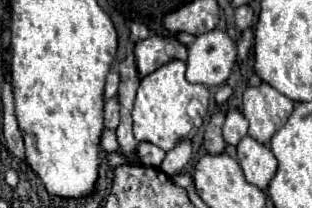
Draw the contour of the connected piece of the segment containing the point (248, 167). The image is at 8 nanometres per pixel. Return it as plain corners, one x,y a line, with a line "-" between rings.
246,135
238,143
238,161
246,175
246,181
250,185
266,191
268,183
276,175
276,167
278,167
274,153
266,145
262,145

